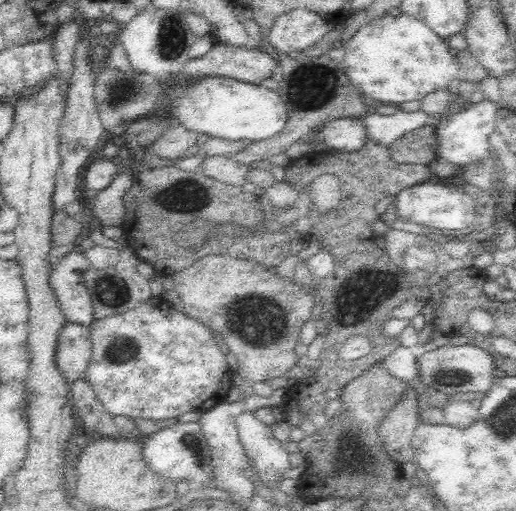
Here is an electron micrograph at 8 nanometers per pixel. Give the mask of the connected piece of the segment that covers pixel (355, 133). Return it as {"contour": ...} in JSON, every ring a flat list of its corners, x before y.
{"contour":[[362,119,330,120,321,126,317,132,321,141,330,151,353,152,363,147,367,141,367,132]]}

